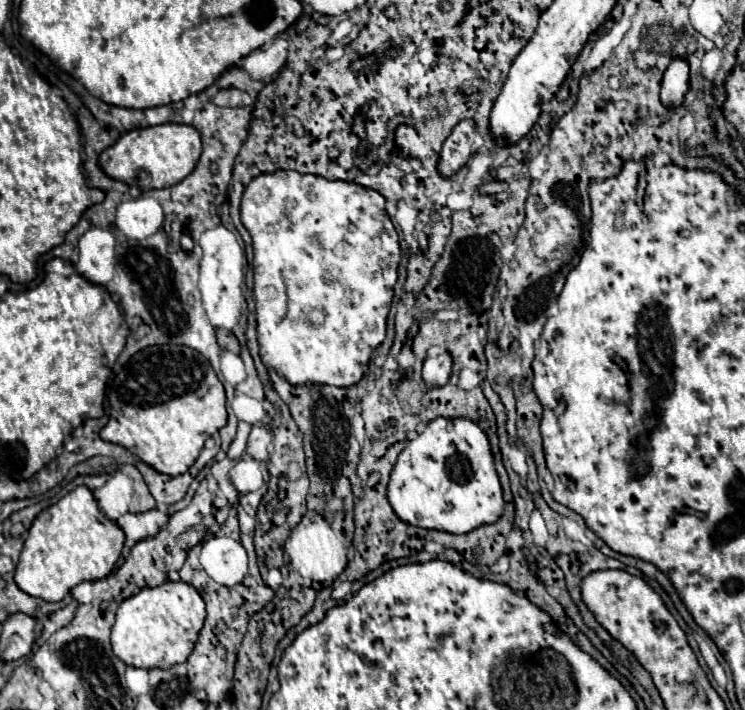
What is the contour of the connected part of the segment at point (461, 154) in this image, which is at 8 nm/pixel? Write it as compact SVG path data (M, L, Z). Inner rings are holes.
M474 120L458 122L442 146L438 160L440 174L452 176L458 168L462 168L468 162L468 158L474 154L476 142L478 142L478 134Z

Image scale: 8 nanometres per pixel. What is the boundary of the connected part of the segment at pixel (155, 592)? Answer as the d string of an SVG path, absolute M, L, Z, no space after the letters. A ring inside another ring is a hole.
M168 580L156 588L142 588L116 610L112 650L128 666L170 668L190 656L204 620L206 604L192 584Z

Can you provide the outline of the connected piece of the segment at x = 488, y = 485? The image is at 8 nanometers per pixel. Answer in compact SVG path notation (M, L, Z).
M436 418L428 422L426 430L410 440L398 456L388 482L388 500L400 520L426 530L466 534L482 524L492 524L502 516L504 500L488 436L466 418Z

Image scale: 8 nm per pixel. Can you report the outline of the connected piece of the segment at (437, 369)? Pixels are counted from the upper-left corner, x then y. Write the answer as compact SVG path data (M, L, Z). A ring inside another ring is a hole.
M448 352L424 360L422 378L426 384L444 386L450 380L450 374L452 374L452 356Z

